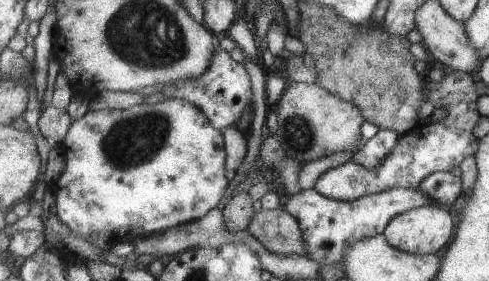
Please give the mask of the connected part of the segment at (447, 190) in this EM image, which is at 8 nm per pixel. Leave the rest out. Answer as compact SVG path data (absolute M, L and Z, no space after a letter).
M435 172L422 181L420 189L436 203L453 210L457 209L465 195L463 177L452 172Z

